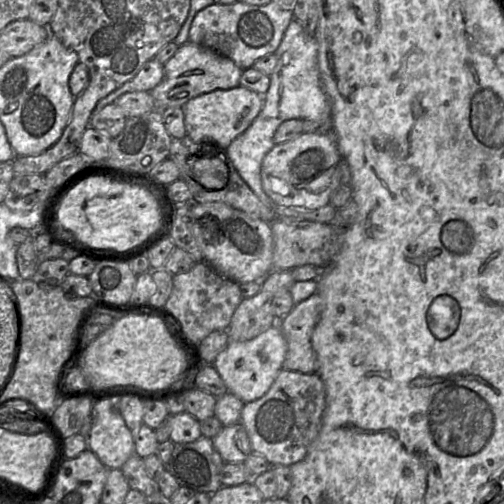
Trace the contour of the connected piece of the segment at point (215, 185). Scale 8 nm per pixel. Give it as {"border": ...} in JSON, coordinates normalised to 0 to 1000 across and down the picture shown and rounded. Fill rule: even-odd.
{"border":[[[433,312],[375,313],[381,351],[415,377],[437,377],[452,361],[452,329]]]}

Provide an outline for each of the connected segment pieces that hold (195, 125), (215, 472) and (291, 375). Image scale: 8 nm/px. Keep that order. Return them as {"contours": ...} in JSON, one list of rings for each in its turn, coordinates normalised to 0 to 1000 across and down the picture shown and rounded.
{"contours":[[[[478,169],[399,187],[361,210],[369,264],[389,284],[427,284],[446,298],[468,272],[500,246],[520,212],[522,188]]],[[[401,863],[387,875],[347,881],[339,911],[327,925],[357,964],[383,970],[389,976],[423,980],[440,966],[437,935],[444,919],[421,877],[421,869]]],[[[562,730],[526,784],[484,802],[476,837],[486,847],[504,899],[524,905],[538,923],[577,925],[605,909],[615,883],[629,869],[645,808],[645,766],[629,740],[603,742]]]]}

